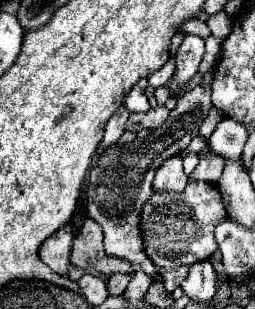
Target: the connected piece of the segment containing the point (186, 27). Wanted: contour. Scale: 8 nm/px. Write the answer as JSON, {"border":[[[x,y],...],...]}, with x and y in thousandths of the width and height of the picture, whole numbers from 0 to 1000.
{"border":[[[741,61],[741,68],[710,74],[702,100],[710,100],[710,107],[757,107],[757,113],[780,113],[780,120],[796,120],[796,126],[827,113],[827,100],[812,94],[812,81],[804,81],[796,68],[780,68],[780,61]]]}

